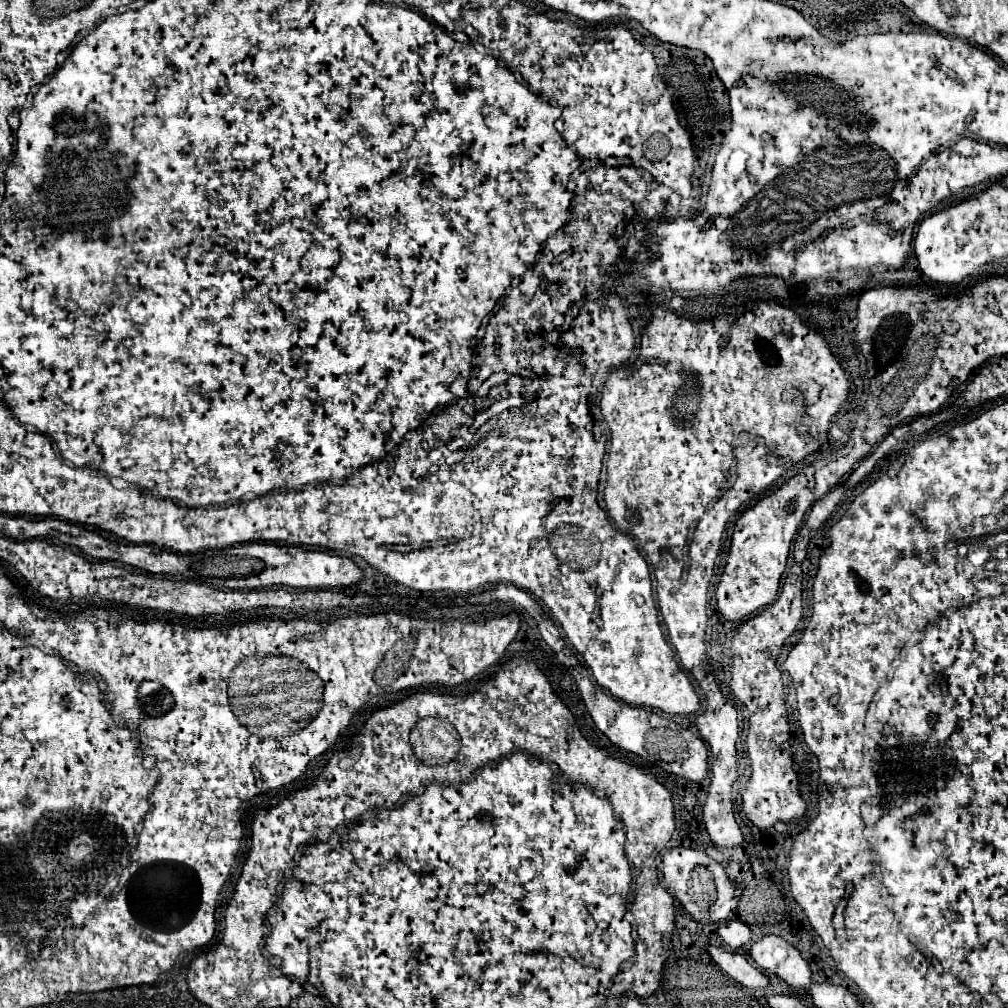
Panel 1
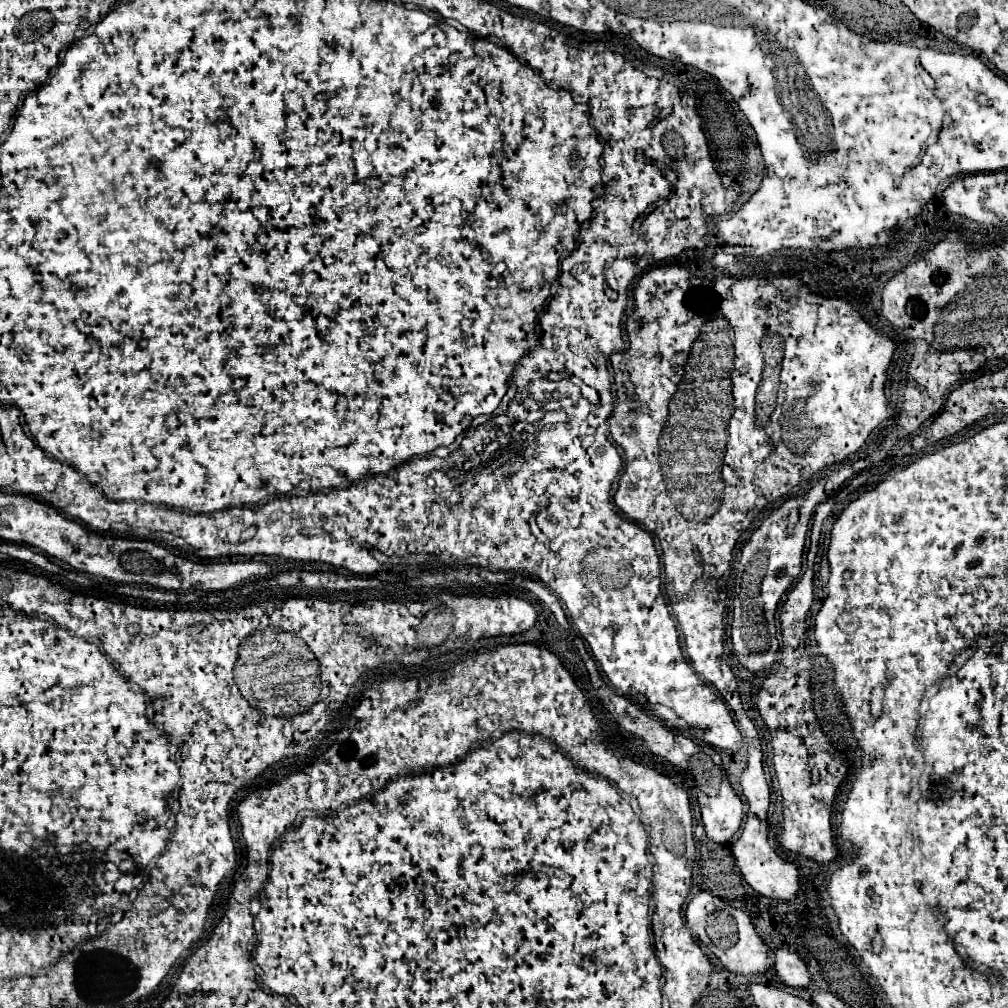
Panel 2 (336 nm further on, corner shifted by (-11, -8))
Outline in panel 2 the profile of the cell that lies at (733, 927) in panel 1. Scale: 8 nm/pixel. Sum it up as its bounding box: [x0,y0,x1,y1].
[772,949,810,987]

